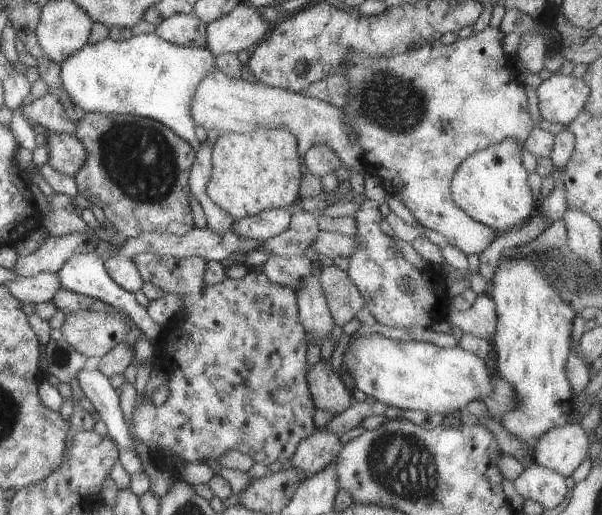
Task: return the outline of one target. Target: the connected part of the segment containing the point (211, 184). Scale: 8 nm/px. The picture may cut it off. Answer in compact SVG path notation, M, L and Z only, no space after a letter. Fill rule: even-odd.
M282 128L220 134L212 150L212 177L206 185L208 197L235 220L258 215L264 210L290 207L299 197L305 171L297 145L294 134Z

